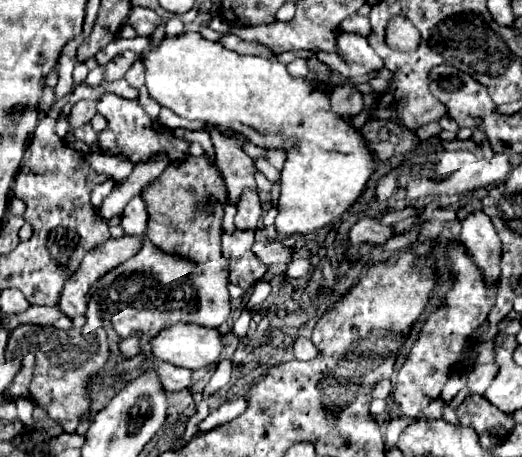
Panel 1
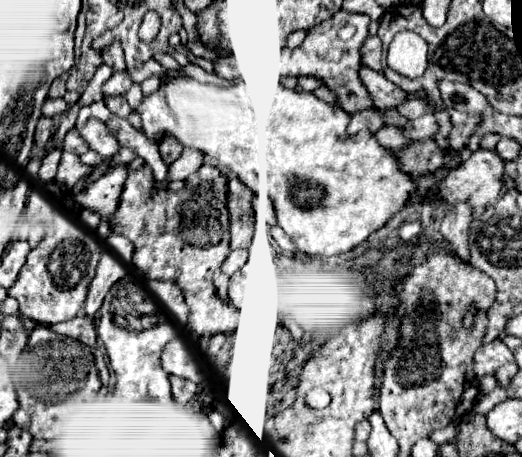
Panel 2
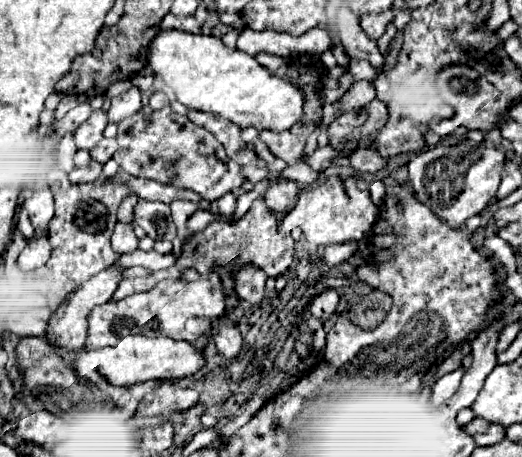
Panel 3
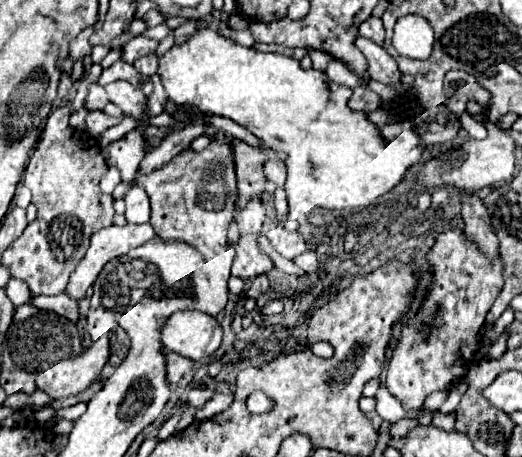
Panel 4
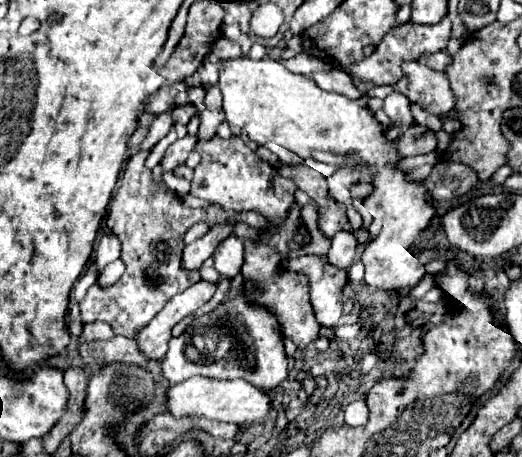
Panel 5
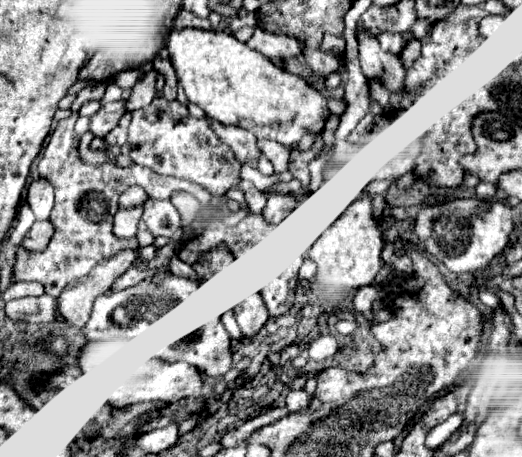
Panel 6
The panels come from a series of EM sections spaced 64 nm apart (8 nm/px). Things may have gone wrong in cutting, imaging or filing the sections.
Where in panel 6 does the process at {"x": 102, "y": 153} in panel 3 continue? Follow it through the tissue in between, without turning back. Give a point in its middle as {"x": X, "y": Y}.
{"x": 118, "y": 137}

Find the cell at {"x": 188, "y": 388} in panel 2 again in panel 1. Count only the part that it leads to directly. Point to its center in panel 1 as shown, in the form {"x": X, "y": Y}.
{"x": 174, "y": 379}

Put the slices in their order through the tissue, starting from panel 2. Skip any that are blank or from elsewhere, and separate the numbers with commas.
2, 4, 1, 5, 6, 3

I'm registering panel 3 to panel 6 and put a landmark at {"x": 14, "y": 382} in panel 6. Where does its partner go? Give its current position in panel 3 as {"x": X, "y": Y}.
{"x": 29, "y": 401}

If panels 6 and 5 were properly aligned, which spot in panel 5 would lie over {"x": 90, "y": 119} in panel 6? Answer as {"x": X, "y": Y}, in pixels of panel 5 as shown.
{"x": 153, "y": 159}

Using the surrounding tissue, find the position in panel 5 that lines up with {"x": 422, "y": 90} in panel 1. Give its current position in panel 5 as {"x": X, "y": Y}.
{"x": 501, "y": 134}

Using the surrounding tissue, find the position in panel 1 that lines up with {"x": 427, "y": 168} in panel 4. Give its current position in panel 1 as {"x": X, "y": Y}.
{"x": 395, "y": 183}

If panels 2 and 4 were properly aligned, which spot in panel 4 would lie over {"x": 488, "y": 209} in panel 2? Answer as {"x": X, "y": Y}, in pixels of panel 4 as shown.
{"x": 503, "y": 183}

